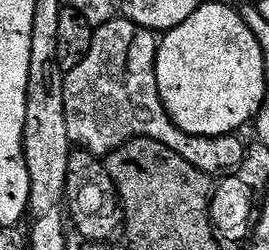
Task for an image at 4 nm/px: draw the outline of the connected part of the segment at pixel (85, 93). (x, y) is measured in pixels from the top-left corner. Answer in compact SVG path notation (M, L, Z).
M125 17L109 19L104 25L95 27L92 37L92 49L88 57L76 65L76 69L65 72L64 81L64 117L68 121L68 137L75 148L91 151L99 157L107 157L126 142L136 138L150 138L162 142L189 164L200 169L204 174L217 177L221 171L233 173L238 170L240 161L244 161L247 144L238 140L237 134L220 137L204 137L184 133L166 115L160 101L158 82L156 81L156 61L158 60L159 36L147 27L141 27Z

